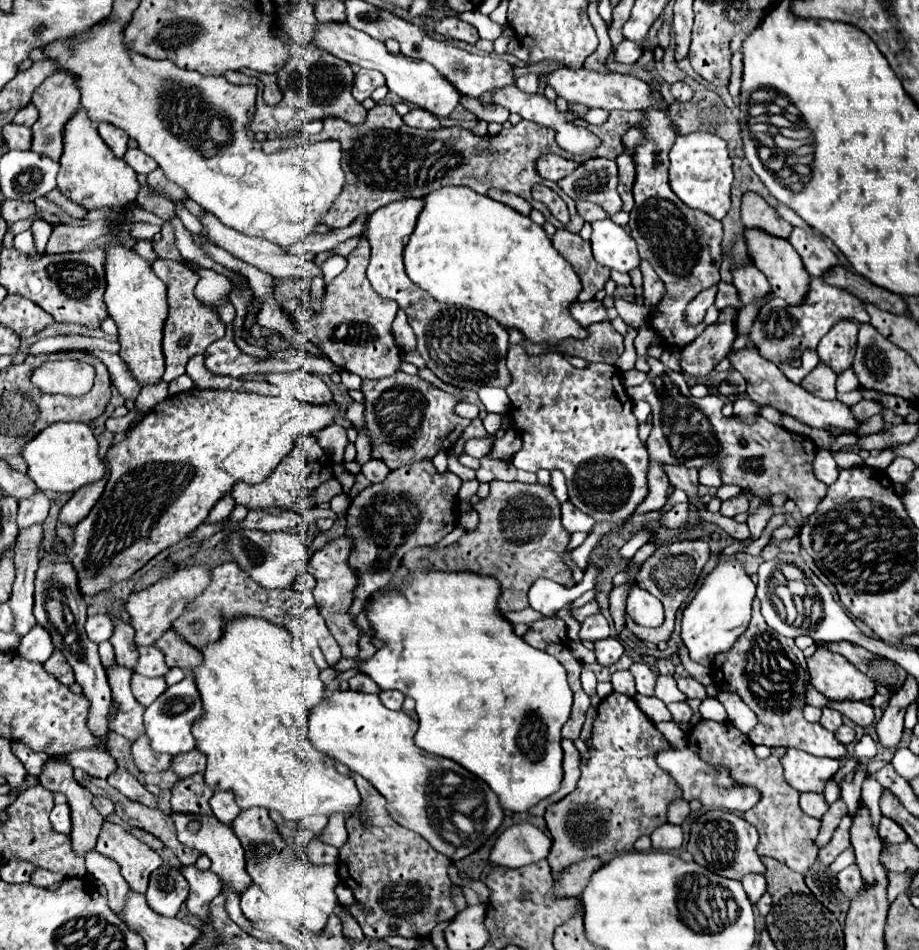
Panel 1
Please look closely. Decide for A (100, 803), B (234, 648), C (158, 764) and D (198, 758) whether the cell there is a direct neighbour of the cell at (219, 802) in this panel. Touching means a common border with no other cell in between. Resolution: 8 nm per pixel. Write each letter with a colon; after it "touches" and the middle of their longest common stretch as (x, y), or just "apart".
A: apart
B: touches (233, 796)
C: apart
D: apart

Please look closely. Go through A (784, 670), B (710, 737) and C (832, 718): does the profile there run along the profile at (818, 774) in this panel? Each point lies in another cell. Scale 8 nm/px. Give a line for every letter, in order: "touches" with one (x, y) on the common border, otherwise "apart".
A: touches (811, 754)
B: touches (785, 778)
C: apart

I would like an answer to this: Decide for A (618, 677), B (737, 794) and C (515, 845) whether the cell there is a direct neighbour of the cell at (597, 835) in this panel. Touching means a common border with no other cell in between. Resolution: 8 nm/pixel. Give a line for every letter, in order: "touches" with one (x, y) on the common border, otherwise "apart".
A: touches (624, 694)
B: touches (666, 772)
C: touches (549, 849)

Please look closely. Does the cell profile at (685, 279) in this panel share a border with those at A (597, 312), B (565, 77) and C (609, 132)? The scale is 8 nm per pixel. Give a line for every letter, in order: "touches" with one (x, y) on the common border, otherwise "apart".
A: apart
B: touches (650, 107)
C: touches (631, 126)

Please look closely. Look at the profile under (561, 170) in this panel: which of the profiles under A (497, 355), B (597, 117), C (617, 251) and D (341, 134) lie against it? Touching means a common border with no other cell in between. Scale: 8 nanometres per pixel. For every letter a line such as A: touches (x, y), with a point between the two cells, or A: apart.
A: apart
B: apart
C: apart
D: touches (539, 173)

